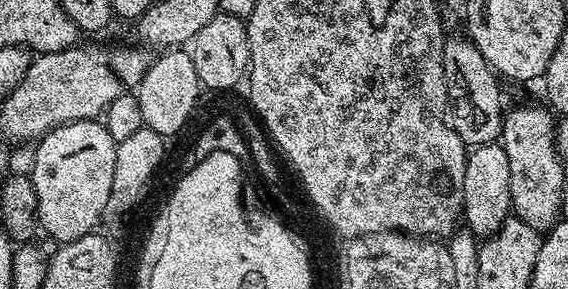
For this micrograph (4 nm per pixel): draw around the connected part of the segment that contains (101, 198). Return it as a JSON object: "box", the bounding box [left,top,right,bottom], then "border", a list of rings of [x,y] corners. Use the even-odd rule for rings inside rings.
{"box":[28,119,117,244],"border":[[[92,119],[65,123],[37,140],[34,164],[28,174],[36,191],[38,226],[55,239],[55,244],[76,241],[76,237],[91,234],[97,228],[94,226],[103,222],[108,193],[112,193],[117,148],[105,122]]]}

